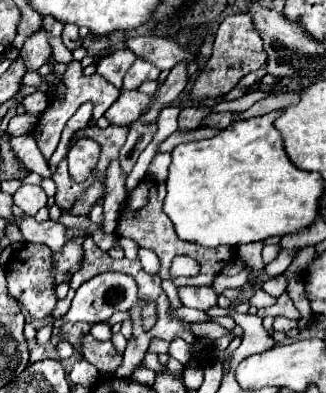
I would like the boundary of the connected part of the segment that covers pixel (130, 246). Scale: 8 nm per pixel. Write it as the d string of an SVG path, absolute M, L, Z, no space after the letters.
M122 237L119 239L119 245L123 248L126 258L130 260L137 259L137 253L140 247L133 240Z

